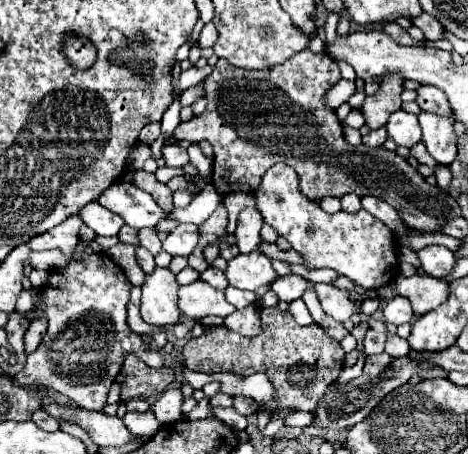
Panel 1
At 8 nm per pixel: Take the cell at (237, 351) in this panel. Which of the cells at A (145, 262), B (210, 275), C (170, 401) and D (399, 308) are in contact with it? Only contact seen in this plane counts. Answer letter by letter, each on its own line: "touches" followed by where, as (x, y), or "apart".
A: apart
B: apart
C: apart
D: apart

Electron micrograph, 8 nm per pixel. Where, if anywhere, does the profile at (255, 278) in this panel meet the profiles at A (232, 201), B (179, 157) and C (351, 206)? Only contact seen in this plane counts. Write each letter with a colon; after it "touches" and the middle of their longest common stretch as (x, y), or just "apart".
A: apart
B: apart
C: apart

